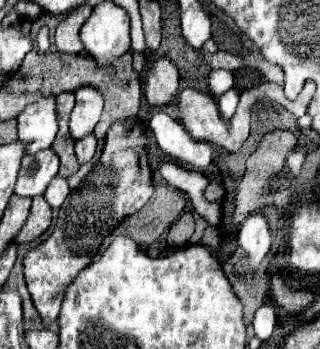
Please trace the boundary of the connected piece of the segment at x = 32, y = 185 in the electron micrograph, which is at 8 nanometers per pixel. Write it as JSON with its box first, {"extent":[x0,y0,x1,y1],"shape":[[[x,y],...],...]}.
{"extent":[16,148,58,198],"shape":[[[52,148],[40,150],[36,154],[26,154],[18,174],[16,194],[28,198],[42,196],[56,174],[58,174],[58,156],[52,152]]]}

